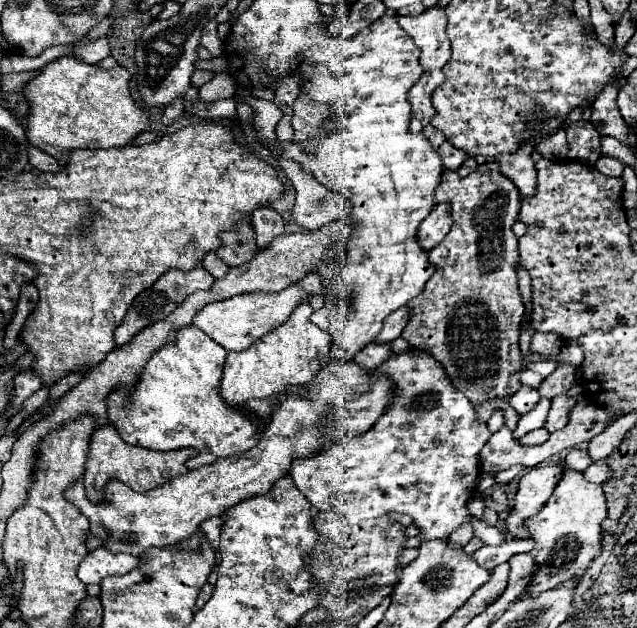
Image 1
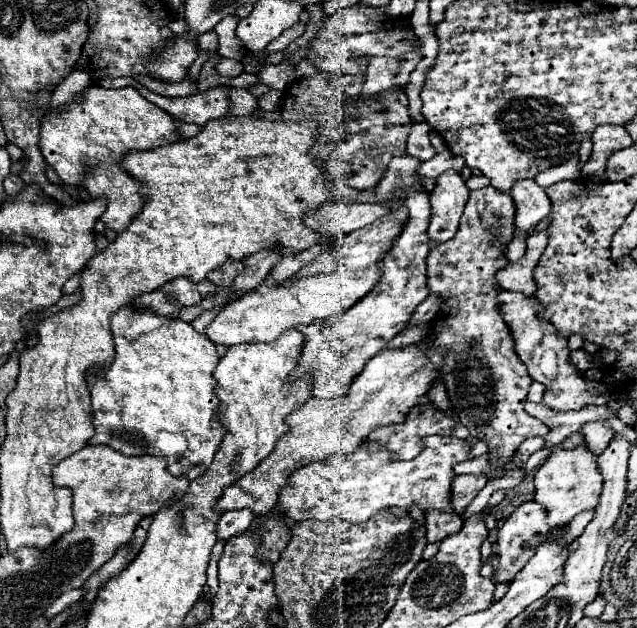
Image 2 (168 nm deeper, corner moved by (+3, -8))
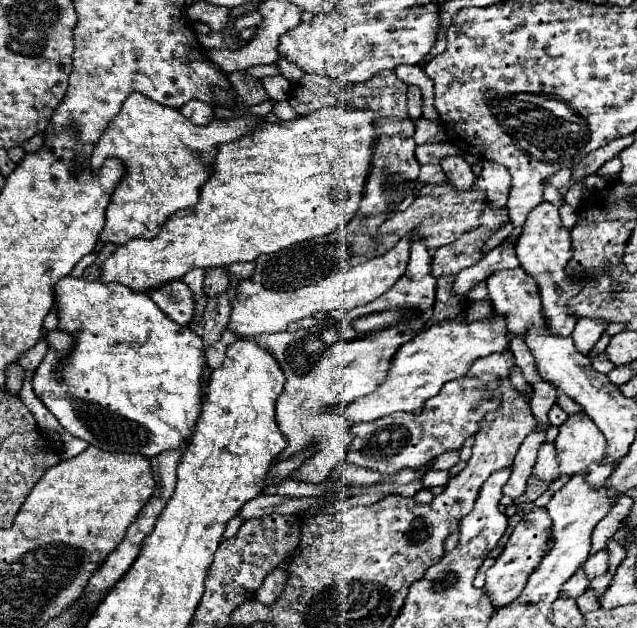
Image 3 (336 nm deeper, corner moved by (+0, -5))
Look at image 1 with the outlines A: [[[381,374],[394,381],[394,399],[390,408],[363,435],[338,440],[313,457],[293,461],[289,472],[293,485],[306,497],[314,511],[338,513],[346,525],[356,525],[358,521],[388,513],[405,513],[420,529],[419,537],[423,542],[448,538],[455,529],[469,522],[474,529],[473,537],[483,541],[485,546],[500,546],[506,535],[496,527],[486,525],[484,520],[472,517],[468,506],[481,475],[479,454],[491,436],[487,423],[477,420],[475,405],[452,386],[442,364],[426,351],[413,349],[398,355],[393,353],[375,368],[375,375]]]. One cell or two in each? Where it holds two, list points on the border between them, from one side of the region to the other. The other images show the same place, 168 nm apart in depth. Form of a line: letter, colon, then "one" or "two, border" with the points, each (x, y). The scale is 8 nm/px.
A: one

